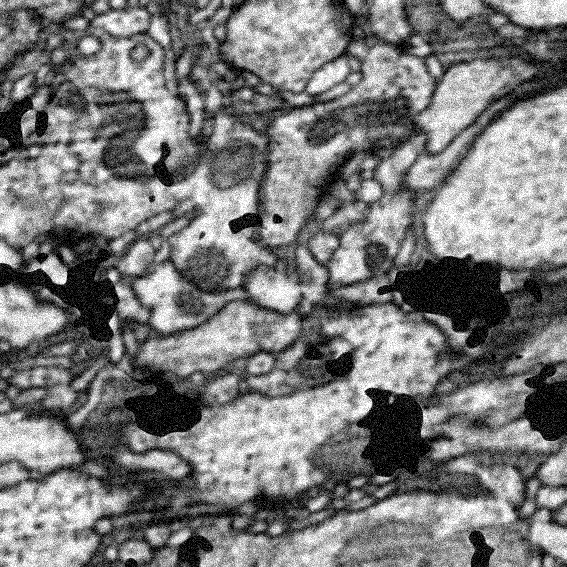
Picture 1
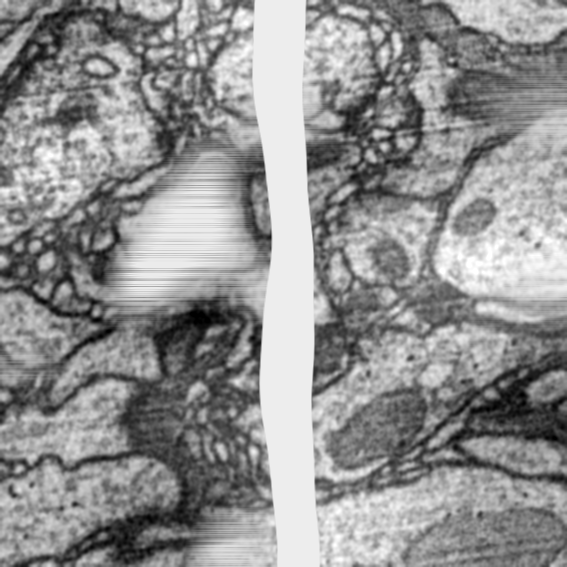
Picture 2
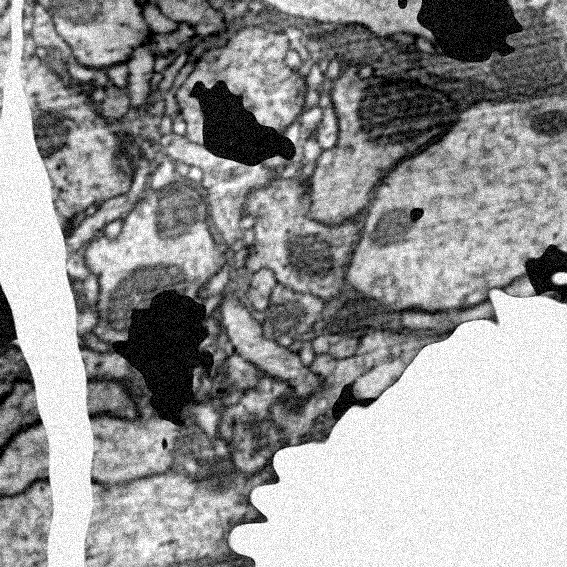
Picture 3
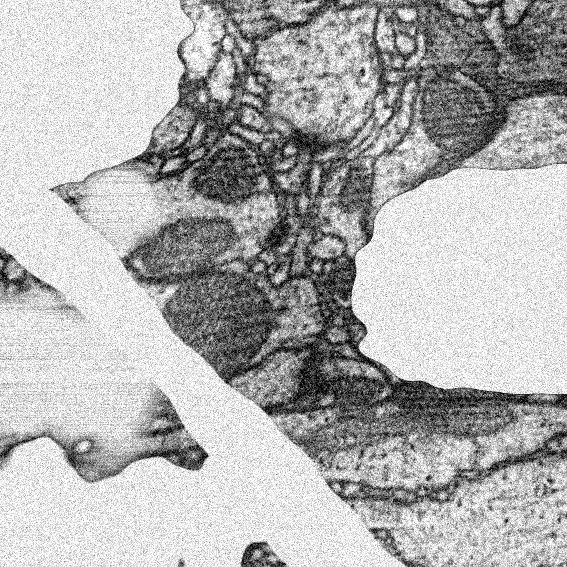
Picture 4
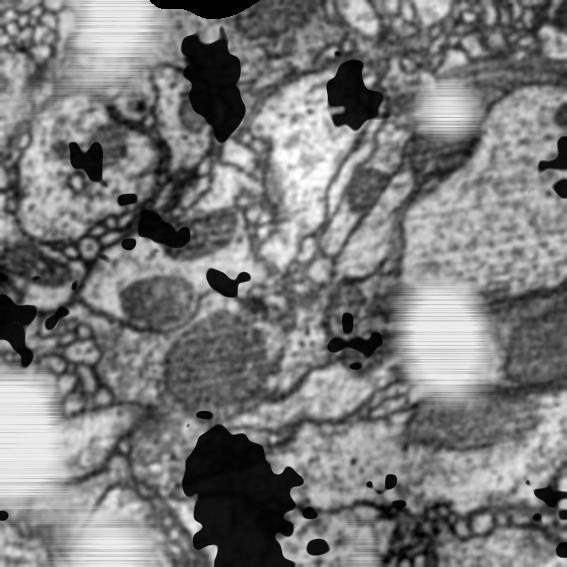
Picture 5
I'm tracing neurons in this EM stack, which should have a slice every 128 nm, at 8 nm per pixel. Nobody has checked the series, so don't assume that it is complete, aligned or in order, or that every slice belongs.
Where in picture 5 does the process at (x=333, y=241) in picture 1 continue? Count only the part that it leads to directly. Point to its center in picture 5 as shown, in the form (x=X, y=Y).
(x=320, y=273)

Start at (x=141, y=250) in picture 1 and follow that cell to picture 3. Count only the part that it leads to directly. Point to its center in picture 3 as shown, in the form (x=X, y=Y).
(x=75, y=267)

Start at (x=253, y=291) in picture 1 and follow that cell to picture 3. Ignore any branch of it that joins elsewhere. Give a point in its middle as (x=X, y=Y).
(x=243, y=332)

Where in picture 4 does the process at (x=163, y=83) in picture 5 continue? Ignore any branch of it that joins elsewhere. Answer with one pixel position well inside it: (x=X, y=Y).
(x=199, y=25)

